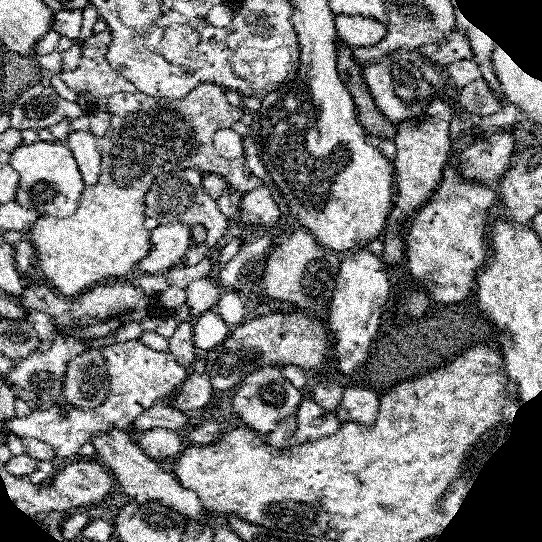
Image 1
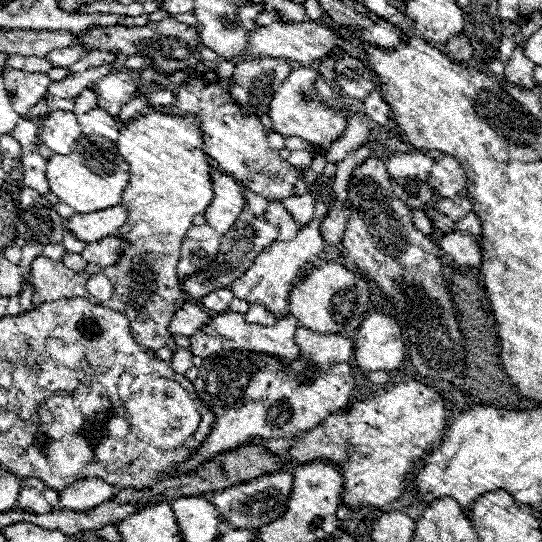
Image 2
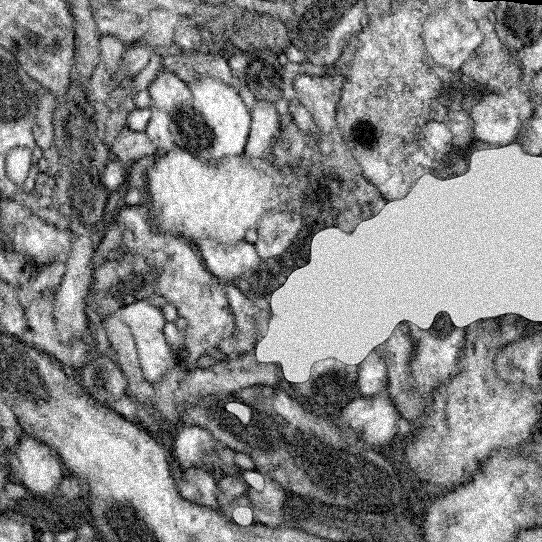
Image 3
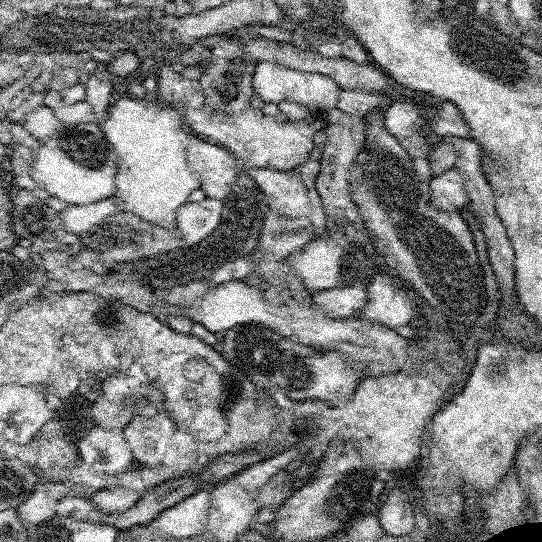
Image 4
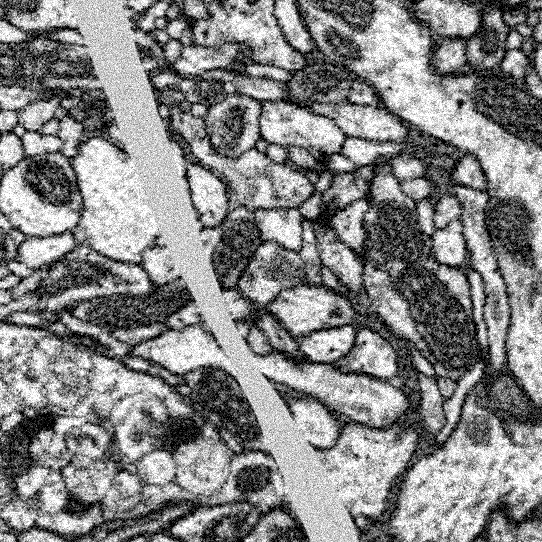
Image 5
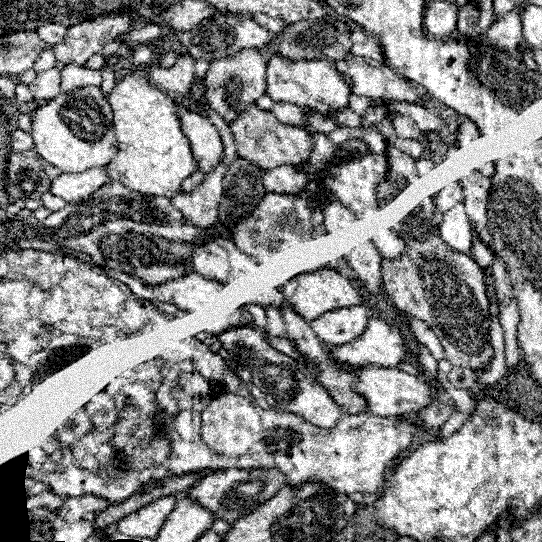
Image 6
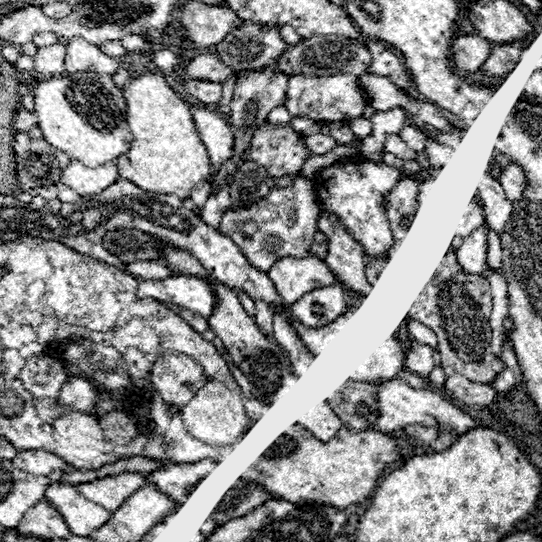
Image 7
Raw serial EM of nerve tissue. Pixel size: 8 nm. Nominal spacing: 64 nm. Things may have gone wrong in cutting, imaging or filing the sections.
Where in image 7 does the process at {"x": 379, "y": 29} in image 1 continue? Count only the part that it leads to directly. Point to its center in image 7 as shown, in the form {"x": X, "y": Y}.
{"x": 127, "y": 525}

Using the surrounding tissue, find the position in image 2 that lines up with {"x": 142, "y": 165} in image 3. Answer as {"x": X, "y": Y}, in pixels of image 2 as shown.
{"x": 131, "y": 106}

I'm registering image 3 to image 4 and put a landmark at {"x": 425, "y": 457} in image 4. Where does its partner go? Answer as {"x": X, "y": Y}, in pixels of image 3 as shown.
{"x": 533, "y": 436}

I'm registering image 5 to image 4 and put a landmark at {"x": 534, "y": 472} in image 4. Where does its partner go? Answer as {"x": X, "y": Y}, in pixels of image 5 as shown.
{"x": 505, "y": 533}

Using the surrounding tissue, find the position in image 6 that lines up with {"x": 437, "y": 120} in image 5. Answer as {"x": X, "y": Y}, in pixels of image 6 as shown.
{"x": 433, "y": 79}

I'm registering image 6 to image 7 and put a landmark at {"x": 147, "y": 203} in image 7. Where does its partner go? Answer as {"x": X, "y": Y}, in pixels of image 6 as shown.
{"x": 134, "y": 205}

